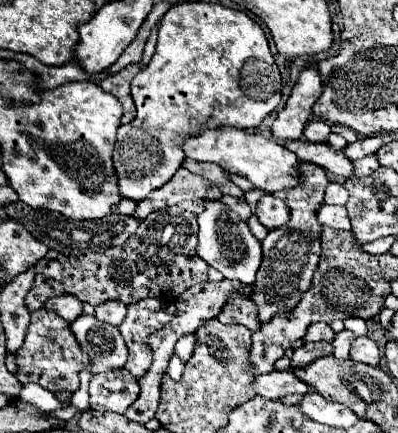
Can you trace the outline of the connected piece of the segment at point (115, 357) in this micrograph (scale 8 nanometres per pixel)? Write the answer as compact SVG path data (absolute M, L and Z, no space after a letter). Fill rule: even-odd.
M82 314L82 316L78 316L78 320L74 320L70 326L72 326L72 332L74 332L76 340L80 342L82 350L88 352L88 356L92 358L92 364L80 372L80 380L82 380L82 382L80 382L80 388L78 388L78 390L74 392L74 396L72 396L72 406L74 406L76 410L84 412L84 410L89 409L88 390L90 378L92 378L94 374L98 374L98 372L110 372L110 370L122 368L124 362L126 362L126 356L128 356L128 348L126 348L126 344L124 344L124 340L122 340L122 336L120 336L120 332L118 332L116 326L104 324L104 322L96 320L94 316Z

